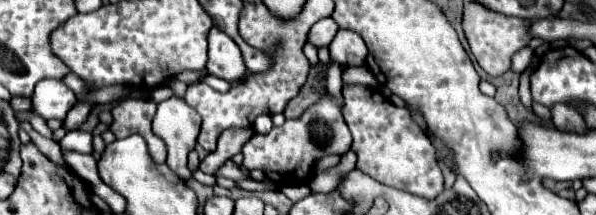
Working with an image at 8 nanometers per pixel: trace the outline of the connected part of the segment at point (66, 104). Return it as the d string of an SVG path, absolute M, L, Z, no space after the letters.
M57 79L41 81L33 93L33 109L43 119L63 119L75 103L75 93Z

